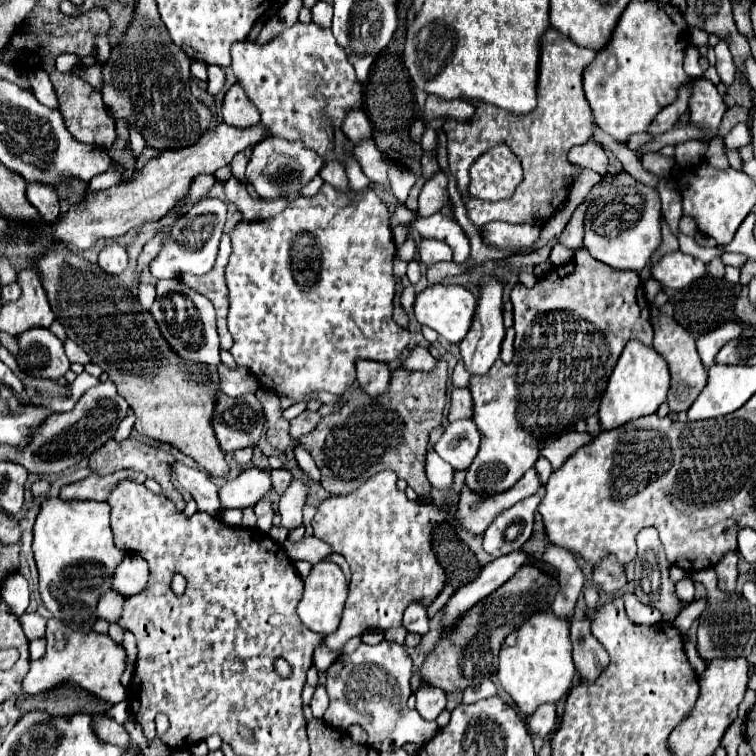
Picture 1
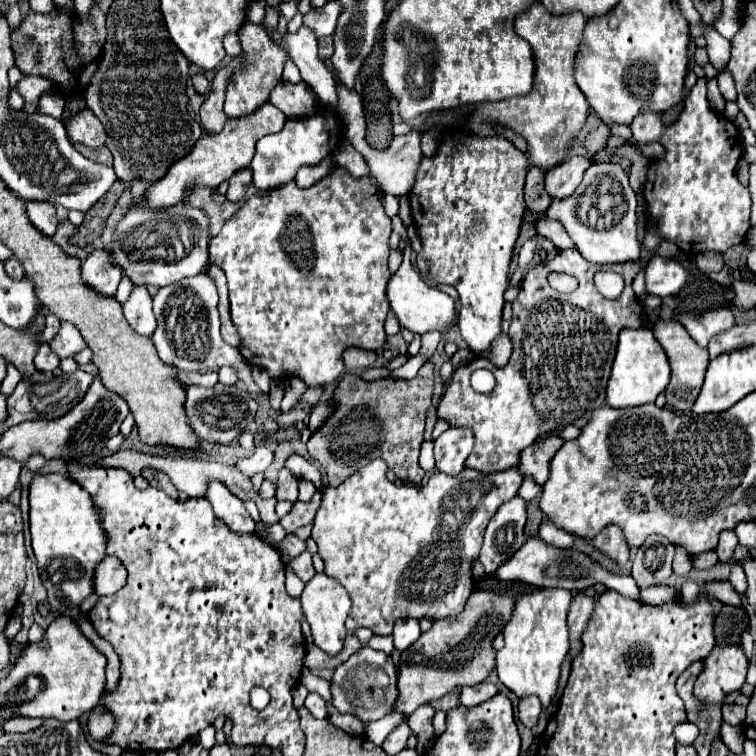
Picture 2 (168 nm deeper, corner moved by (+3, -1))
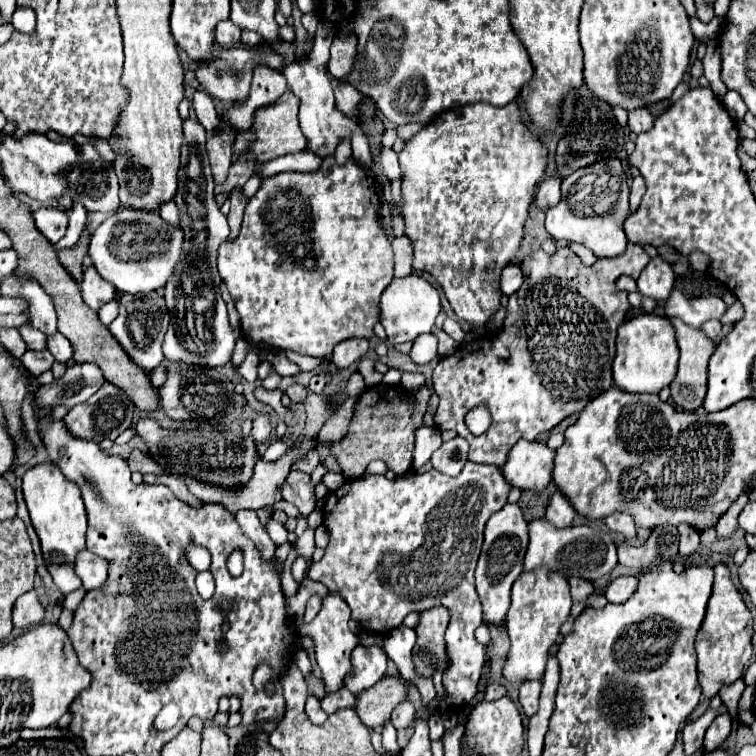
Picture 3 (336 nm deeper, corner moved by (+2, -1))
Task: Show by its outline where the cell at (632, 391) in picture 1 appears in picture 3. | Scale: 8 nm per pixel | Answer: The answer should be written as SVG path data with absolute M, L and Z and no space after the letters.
M640 314L628 318L618 328L616 358L614 358L614 384L626 392L650 392L658 394L676 376L678 366L678 342L676 330L668 318L658 314Z

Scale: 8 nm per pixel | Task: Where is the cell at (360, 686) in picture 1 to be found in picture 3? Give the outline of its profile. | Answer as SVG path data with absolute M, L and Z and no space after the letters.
M358 646L352 652L352 664L356 666L356 674L348 678L348 690L356 696L364 688L374 686L378 680L382 680L386 672L388 656L384 654L382 646Z

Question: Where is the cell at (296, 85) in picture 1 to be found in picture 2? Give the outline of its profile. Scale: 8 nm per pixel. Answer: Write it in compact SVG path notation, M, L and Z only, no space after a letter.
M227 34L227 38L223 40L223 46L225 46L229 56L239 56L241 54L241 44L239 44L237 34Z

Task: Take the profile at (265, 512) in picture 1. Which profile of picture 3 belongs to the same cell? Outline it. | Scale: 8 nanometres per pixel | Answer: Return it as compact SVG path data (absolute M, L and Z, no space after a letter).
M274 436L274 438L270 440L270 444L268 444L266 452L264 452L264 460L280 458L280 454L284 454L284 450L288 450L288 446L286 446L284 438L278 438L278 436Z

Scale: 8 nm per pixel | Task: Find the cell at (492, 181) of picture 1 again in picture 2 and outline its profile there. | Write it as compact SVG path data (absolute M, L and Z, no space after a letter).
M449 128L433 158L423 158L409 194L413 222L423 240L417 268L435 284L451 284L459 292L459 330L469 350L483 356L501 334L503 292L509 262L523 222L523 182L527 160L505 138L475 138Z

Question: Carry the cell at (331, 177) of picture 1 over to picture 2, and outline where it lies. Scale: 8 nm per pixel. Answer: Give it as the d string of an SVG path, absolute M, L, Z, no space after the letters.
M331 156L325 158L323 162L315 164L315 166L303 166L303 170L299 170L299 174L295 176L295 182L299 188L309 188L315 182L319 182L321 178L325 178L327 174L331 174L333 166L335 166L335 162Z

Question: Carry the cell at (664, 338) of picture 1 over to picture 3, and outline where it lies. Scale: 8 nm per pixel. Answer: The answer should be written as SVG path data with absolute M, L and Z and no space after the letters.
M670 320L672 326L676 328L676 340L680 346L680 362L678 362L678 374L670 384L672 390L672 402L682 408L684 412L696 412L706 396L706 386L708 386L708 360L716 348L716 344L700 330L686 326L682 320Z

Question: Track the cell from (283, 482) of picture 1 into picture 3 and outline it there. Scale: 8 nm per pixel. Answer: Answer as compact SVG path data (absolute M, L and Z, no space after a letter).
M292 470L292 474L288 474L284 488L282 488L284 500L292 502L300 514L306 518L314 508L316 508L316 498L314 498L314 484L310 480L310 474Z

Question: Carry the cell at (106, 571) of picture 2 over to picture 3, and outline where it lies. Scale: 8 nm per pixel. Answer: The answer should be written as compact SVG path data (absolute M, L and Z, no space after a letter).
M82 550L78 556L76 556L76 562L74 562L74 572L80 576L82 580L82 586L86 590L92 590L96 586L100 586L104 580L106 580L106 574L108 574L108 566L106 562L88 552L88 550Z

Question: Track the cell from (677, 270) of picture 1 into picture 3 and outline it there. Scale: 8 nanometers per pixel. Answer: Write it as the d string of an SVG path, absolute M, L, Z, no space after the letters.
M660 256L652 258L640 278L636 280L638 290L642 296L650 296L654 300L666 300L674 286L674 270L668 262L664 262Z

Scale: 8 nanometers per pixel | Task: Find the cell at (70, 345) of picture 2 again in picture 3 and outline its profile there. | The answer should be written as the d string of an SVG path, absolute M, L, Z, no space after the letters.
M30 324L20 326L20 328L18 328L18 332L20 332L20 336L24 338L24 342L26 342L26 346L28 346L28 348L32 348L32 350L44 350L46 334L42 334L40 330L32 328Z

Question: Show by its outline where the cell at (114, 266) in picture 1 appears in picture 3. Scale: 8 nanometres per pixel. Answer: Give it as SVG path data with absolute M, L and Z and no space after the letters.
M90 266L84 272L84 280L80 284L82 290L82 298L84 302L98 312L106 302L110 302L116 296L114 286L110 286L110 282L104 282L104 278L100 278L100 274L96 274L96 268Z

